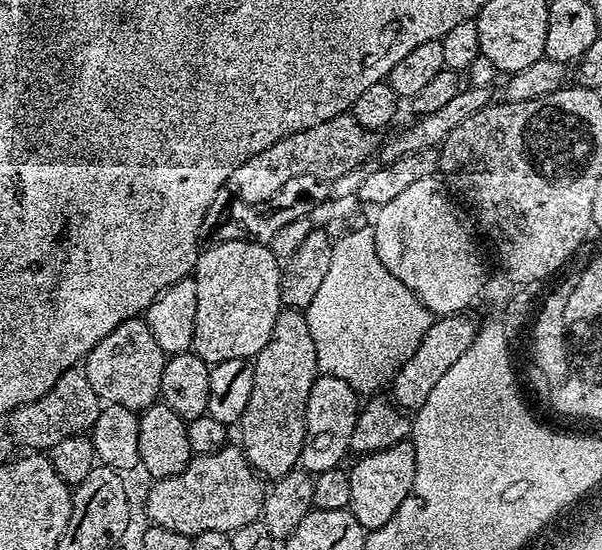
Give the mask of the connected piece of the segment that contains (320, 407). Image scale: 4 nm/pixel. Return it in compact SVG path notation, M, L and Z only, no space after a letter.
M328 375L318 376L311 387L311 395L307 399L307 415L305 416L305 432L311 442L312 451L302 453L300 464L310 474L318 475L327 469L338 468L342 464L345 453L349 449L349 437L355 430L359 414L357 407L359 394L343 379Z

